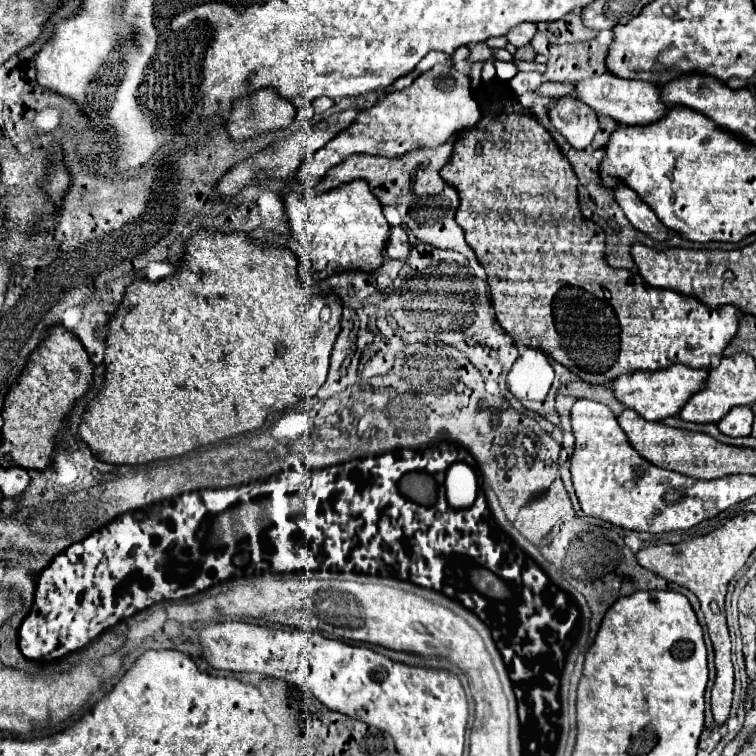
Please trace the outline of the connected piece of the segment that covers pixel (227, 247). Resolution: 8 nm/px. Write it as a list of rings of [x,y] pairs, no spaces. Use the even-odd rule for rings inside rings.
[[[200,230],[194,238],[188,240],[186,256],[182,258],[180,270],[174,276],[164,278],[160,282],[136,280],[126,288],[124,300],[116,316],[110,320],[110,332],[106,340],[106,380],[100,394],[90,402],[82,418],[80,436],[90,446],[92,454],[98,460],[104,460],[110,464],[146,464],[154,460],[182,456],[198,446],[206,446],[206,444],[212,444],[212,442],[218,442],[236,434],[256,430],[264,424],[268,414],[278,412],[300,400],[312,398],[318,392],[318,388],[324,384],[328,366],[330,366],[332,344],[340,332],[340,316],[342,316],[342,308],[336,294],[314,296],[306,292],[306,288],[300,284],[298,260],[290,248],[260,246],[248,236],[244,236],[242,232],[220,234],[220,232]],[[322,312],[326,312],[328,316],[326,322],[322,322]]]

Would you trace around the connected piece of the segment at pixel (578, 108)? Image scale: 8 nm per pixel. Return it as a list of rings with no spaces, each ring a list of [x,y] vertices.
[[[564,96],[560,98],[554,108],[550,110],[550,120],[556,126],[556,130],[572,144],[576,150],[584,150],[590,146],[596,130],[598,130],[598,118],[592,108],[584,106],[584,102],[576,100],[576,96]]]

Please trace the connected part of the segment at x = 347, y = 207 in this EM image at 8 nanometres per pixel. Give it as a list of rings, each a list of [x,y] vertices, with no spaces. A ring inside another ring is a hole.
[[[364,180],[342,184],[320,196],[298,196],[288,192],[284,196],[284,208],[292,238],[310,256],[312,268],[308,274],[312,280],[324,280],[340,272],[376,272],[376,268],[380,268],[390,224]]]

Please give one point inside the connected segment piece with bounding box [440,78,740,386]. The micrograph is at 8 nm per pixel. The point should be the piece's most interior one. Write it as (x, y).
(551, 289)

